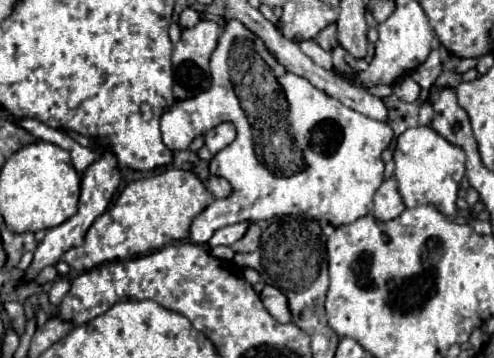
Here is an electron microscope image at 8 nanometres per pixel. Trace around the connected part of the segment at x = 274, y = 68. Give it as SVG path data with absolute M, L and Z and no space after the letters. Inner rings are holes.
M234 19L226 23L218 47L212 53L210 71L212 87L206 93L194 99L178 101L172 109L168 109L168 113L164 113L164 117L160 117L162 140L172 151L186 149L194 137L204 135L208 129L216 127L218 121L212 117L220 117L220 121L232 121L238 131L236 139L226 149L218 151L210 161L210 171L226 179L232 187L232 193L224 199L212 201L212 205L208 205L194 219L190 229L190 239L194 243L208 243L214 231L244 221L257 222L289 215L322 219L330 215L330 225L342 227L372 213L372 197L384 177L384 163L380 159L380 153L388 149L394 137L388 123L372 121L372 117L360 115L358 111L344 107L340 101L334 101L332 97L320 93L306 79L288 73L264 49L264 45L260 45L260 39ZM248 117L264 119L264 143L254 141Z

